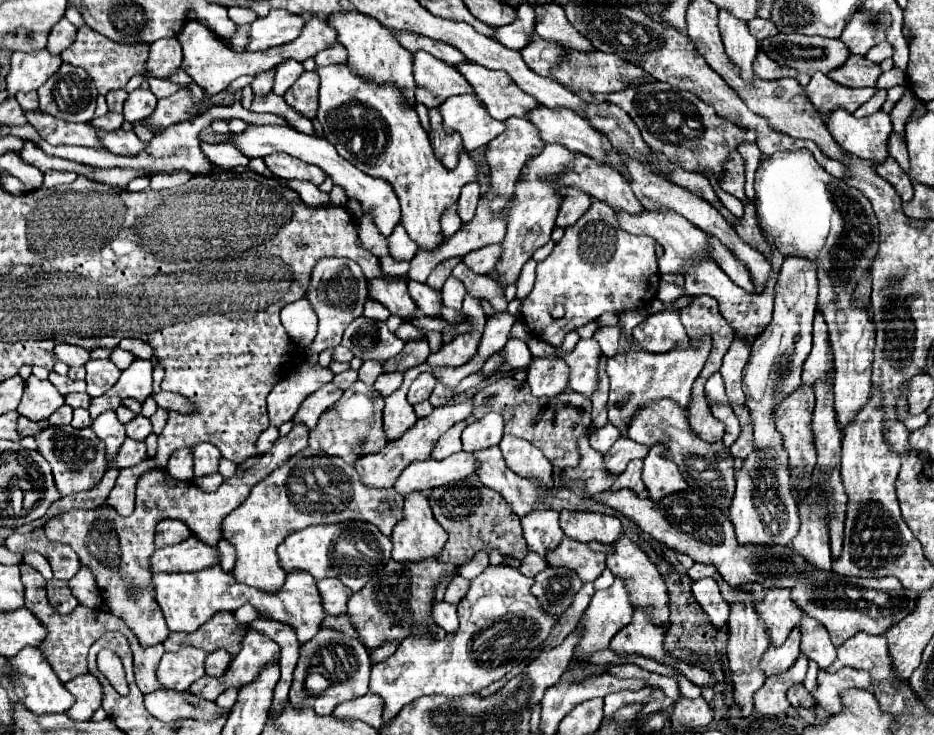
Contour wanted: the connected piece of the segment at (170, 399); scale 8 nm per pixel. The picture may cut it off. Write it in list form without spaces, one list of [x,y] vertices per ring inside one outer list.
[[[158,391],[158,393],[152,393],[152,399],[158,403],[158,407],[162,409],[174,409],[174,411],[192,411],[192,405],[184,399],[180,399],[180,395],[176,393],[164,393],[164,391]]]

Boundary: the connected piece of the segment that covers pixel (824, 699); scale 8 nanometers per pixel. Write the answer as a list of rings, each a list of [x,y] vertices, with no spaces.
[[[840,669],[836,673],[820,671],[818,673],[818,689],[812,693],[820,707],[824,707],[828,713],[840,713],[844,709],[842,705],[842,691],[846,689],[870,689],[872,679],[868,671],[860,669]]]

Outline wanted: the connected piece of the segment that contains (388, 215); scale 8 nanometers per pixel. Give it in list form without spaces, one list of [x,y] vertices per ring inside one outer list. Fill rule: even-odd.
[[[248,125],[246,131],[242,133],[230,133],[228,141],[230,145],[234,145],[236,149],[240,149],[246,157],[264,157],[270,155],[274,151],[284,151],[288,155],[294,155],[306,163],[318,165],[322,171],[326,171],[326,175],[332,177],[332,181],[336,185],[342,185],[348,197],[354,197],[362,203],[362,209],[374,215],[376,227],[380,229],[382,235],[390,235],[394,225],[400,221],[400,201],[396,199],[396,193],[392,189],[392,185],[384,179],[376,179],[366,175],[364,171],[360,171],[358,167],[354,167],[352,163],[348,163],[346,159],[342,159],[336,149],[332,147],[332,143],[324,137],[316,137],[316,135],[306,135],[296,131],[294,127],[280,127],[280,125]]]

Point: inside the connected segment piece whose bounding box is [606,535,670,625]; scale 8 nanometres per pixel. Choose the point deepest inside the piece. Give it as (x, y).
(629, 561)

